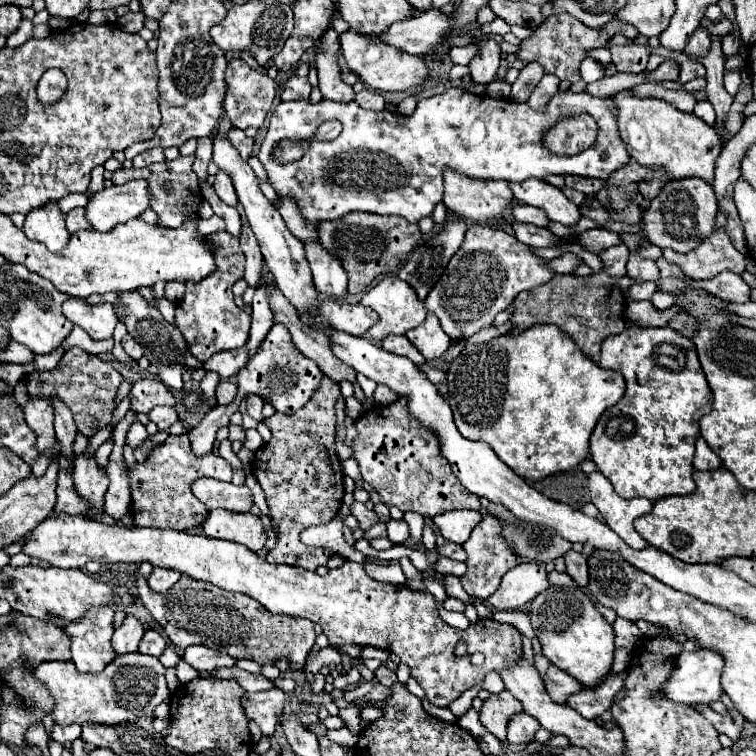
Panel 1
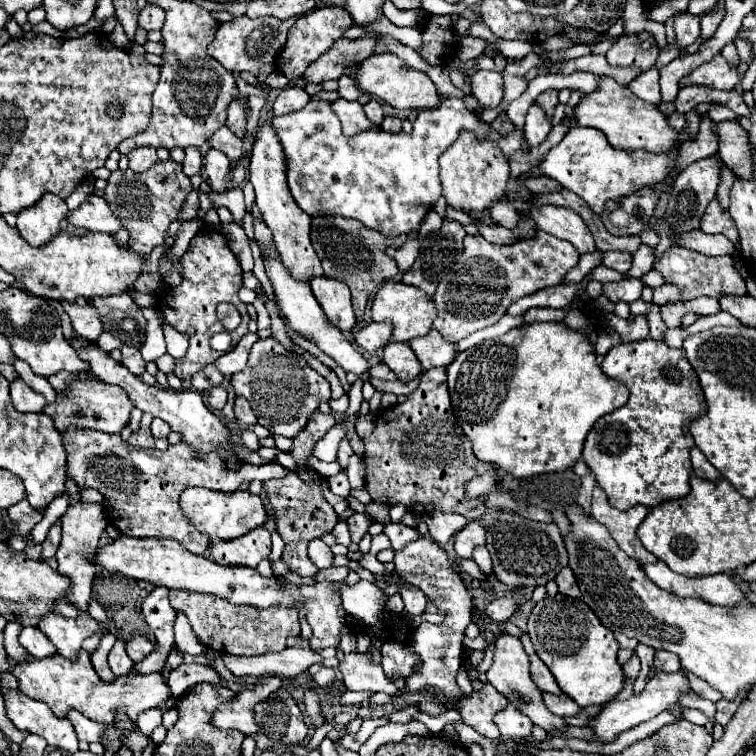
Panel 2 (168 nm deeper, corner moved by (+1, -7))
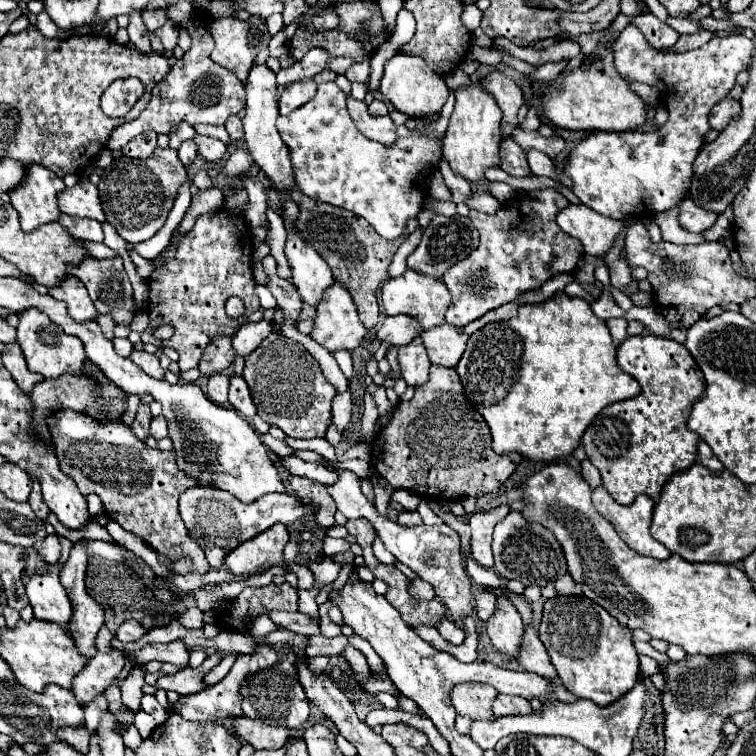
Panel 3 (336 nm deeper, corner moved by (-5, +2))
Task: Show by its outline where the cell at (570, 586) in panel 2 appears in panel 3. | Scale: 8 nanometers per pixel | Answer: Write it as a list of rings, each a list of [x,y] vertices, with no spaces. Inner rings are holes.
[[[570,573],[560,575],[560,579],[556,579],[554,585],[556,585],[556,591],[560,595],[582,595],[582,585],[576,583]]]

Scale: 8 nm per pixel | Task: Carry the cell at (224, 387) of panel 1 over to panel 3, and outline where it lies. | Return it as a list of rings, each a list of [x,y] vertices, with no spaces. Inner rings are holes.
[[[216,373],[208,379],[208,399],[212,399],[214,403],[222,405],[228,401],[228,387],[230,387],[230,379],[222,373]]]

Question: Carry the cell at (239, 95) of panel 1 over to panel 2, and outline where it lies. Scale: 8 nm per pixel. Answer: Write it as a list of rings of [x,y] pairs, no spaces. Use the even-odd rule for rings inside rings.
[[[232,102],[228,106],[228,120],[226,120],[226,126],[238,136],[238,138],[244,138],[246,134],[246,120],[244,120],[244,108],[242,108],[242,102]]]

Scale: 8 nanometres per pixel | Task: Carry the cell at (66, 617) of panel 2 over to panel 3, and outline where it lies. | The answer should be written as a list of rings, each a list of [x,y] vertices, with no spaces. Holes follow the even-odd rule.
[[[54,563],[52,567],[48,567],[48,575],[32,577],[26,585],[26,595],[30,599],[36,619],[56,623],[62,629],[68,629],[74,609],[70,605],[68,593],[60,585],[60,569],[62,565]]]

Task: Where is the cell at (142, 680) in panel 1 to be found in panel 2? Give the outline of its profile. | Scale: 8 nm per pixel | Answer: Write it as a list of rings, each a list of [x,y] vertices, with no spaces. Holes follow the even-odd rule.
[[[84,650],[74,660],[62,658],[60,654],[40,658],[40,660],[28,656],[28,660],[24,664],[18,664],[12,670],[12,674],[18,678],[18,686],[26,696],[30,696],[34,700],[40,700],[40,702],[46,702],[58,718],[64,718],[66,712],[70,708],[74,708],[90,720],[112,724],[114,722],[114,710],[120,708],[134,722],[136,716],[142,710],[154,708],[160,702],[170,698],[170,688],[162,680],[162,674],[134,674],[134,672],[130,672],[126,676],[118,676],[110,684],[102,682],[98,678],[96,670],[92,668],[90,654],[84,652]]]

